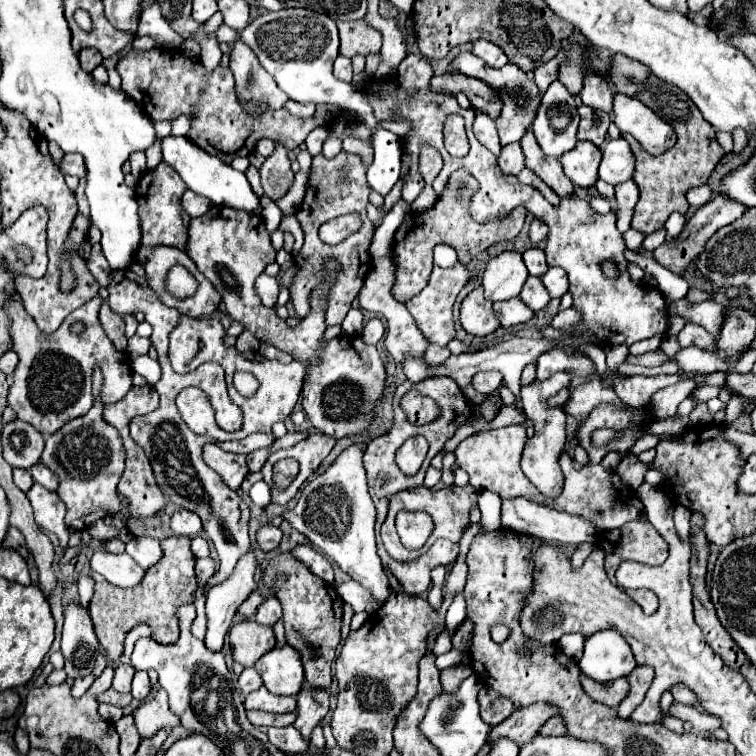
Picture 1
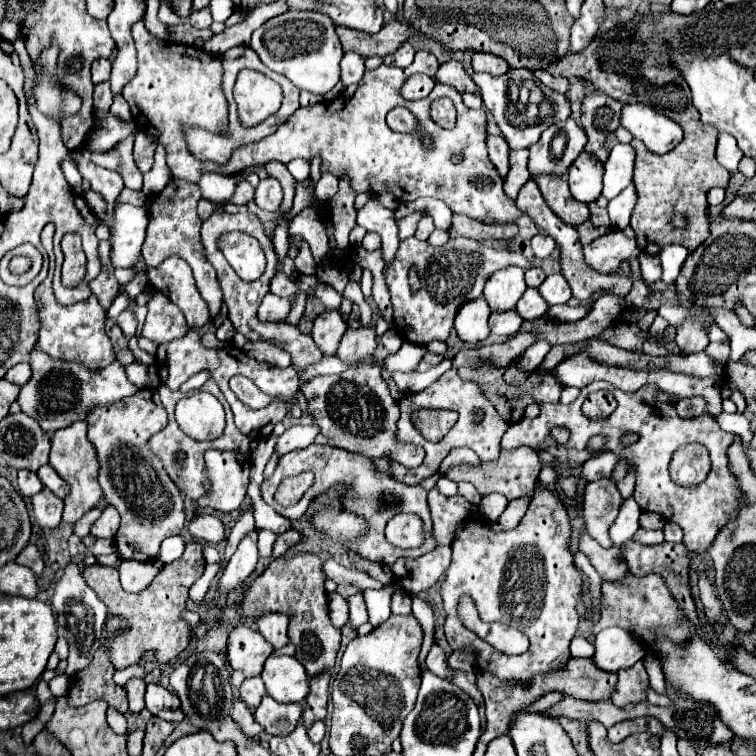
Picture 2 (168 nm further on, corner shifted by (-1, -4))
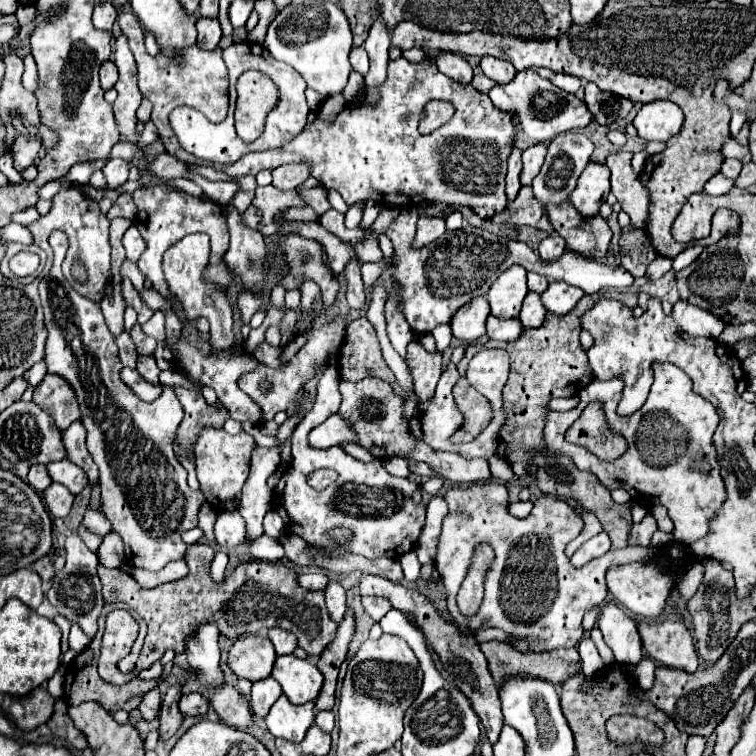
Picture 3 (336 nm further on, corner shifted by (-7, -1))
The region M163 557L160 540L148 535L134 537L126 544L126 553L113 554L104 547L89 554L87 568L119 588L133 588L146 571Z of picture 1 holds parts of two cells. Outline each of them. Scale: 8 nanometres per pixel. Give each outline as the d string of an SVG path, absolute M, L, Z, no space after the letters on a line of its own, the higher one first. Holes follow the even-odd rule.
M148 535L137 536L127 542L126 554L146 571L163 557L160 540Z
M104 547L89 554L87 568L103 576L109 584L119 588L133 588L143 580L146 570L143 570L131 556L126 553L113 554Z

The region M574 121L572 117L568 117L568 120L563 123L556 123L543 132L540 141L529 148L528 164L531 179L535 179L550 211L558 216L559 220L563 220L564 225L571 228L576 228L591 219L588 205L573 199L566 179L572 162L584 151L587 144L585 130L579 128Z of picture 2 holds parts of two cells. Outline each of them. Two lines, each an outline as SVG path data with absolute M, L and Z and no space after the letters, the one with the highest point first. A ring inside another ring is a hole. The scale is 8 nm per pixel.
M572 117L556 123L543 132L540 141L529 148L531 179L551 175L565 179L572 162L584 151L587 144L585 130L579 128Z
M541 175L535 181L548 208L559 220L563 220L564 225L576 228L591 219L588 205L573 199L566 178L557 179L555 176Z

